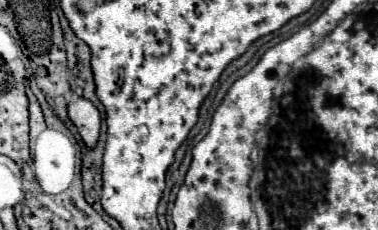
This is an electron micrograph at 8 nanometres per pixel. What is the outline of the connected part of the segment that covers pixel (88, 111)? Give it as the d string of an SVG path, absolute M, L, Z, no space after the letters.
M73 97L73 101L69 103L69 117L79 129L79 135L83 137L85 145L95 147L99 137L99 125L101 125L97 107L85 97Z

